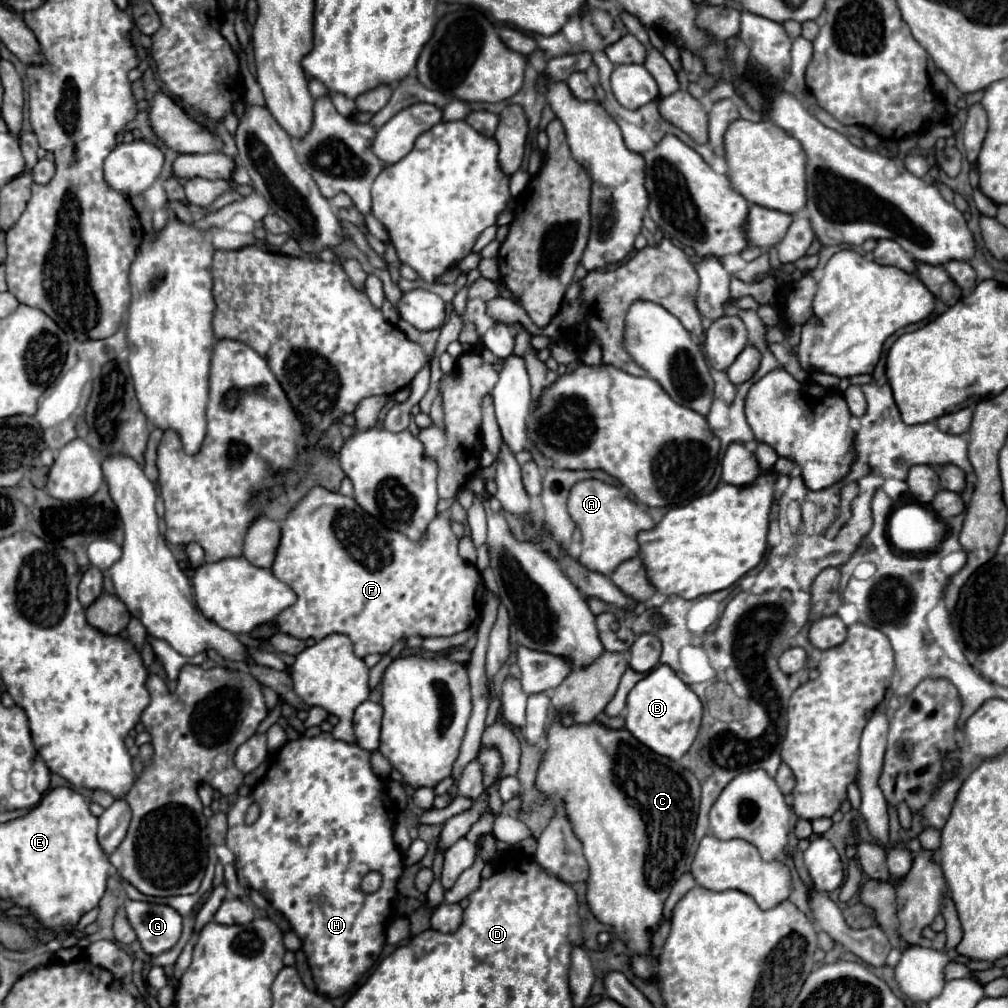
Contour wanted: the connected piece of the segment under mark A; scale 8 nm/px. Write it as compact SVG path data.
M583 480L571 488L569 494L569 514L579 526L583 534L583 552L579 562L603 576L611 576L611 572L623 564L623 560L631 560L631 556L639 556L637 534L655 528L655 520L635 502L631 502L619 488L599 482L599 480Z

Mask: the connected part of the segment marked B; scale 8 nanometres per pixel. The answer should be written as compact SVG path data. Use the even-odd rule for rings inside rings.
M665 664L653 668L627 696L625 728L655 754L681 760L691 748L701 724L701 700L697 694Z

